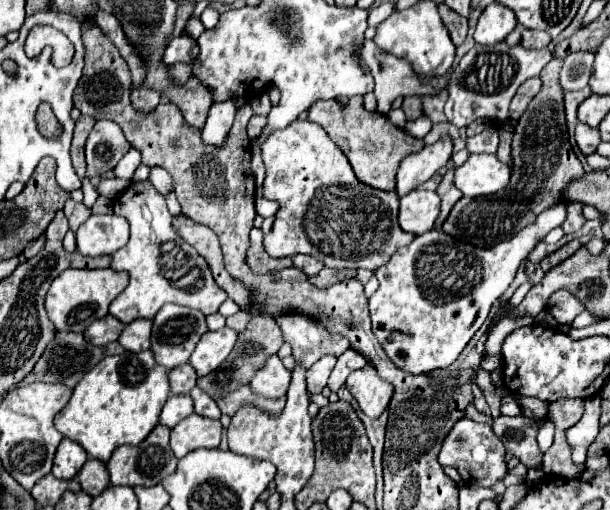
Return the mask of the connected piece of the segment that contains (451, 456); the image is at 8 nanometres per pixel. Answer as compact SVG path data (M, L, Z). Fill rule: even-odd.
M460 418L456 422L456 426L452 428L450 436L444 440L438 460L442 466L454 466L466 484L490 488L508 474L504 456L506 456L504 444L500 444L498 436L492 432L490 424L478 424L470 418Z

